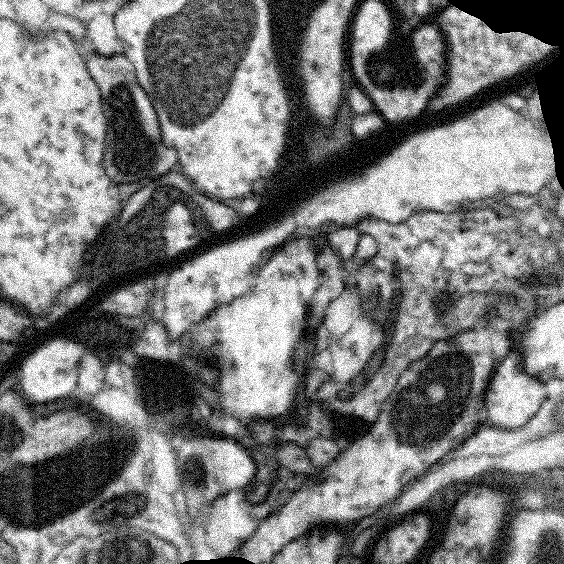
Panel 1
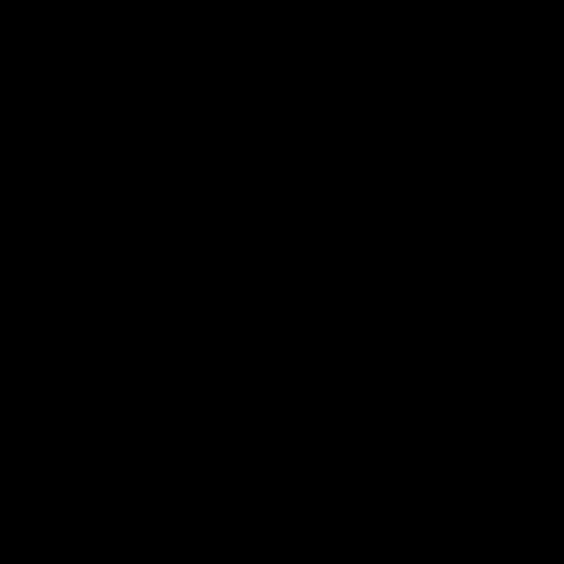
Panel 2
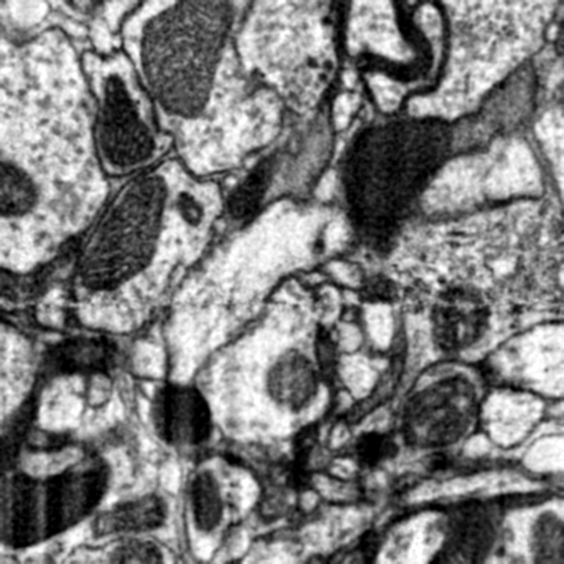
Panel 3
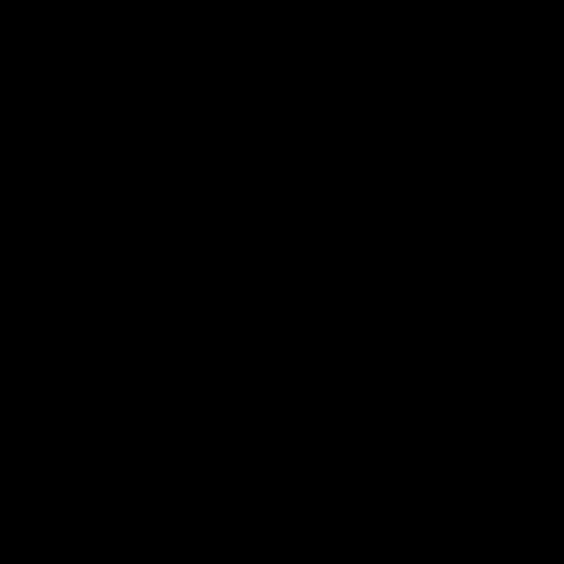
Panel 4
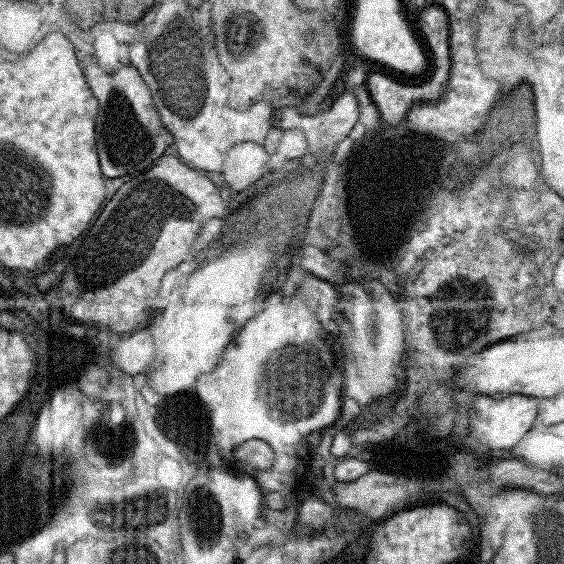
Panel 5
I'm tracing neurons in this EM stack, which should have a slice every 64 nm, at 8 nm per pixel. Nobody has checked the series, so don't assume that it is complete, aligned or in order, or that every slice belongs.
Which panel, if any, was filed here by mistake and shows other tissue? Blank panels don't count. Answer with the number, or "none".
none

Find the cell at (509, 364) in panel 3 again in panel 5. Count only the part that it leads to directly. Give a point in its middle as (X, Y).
(540, 364)

